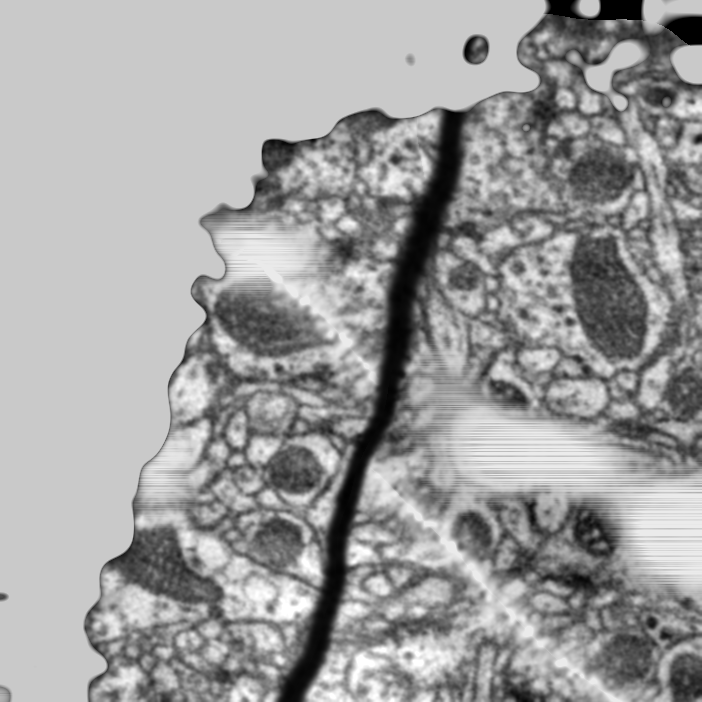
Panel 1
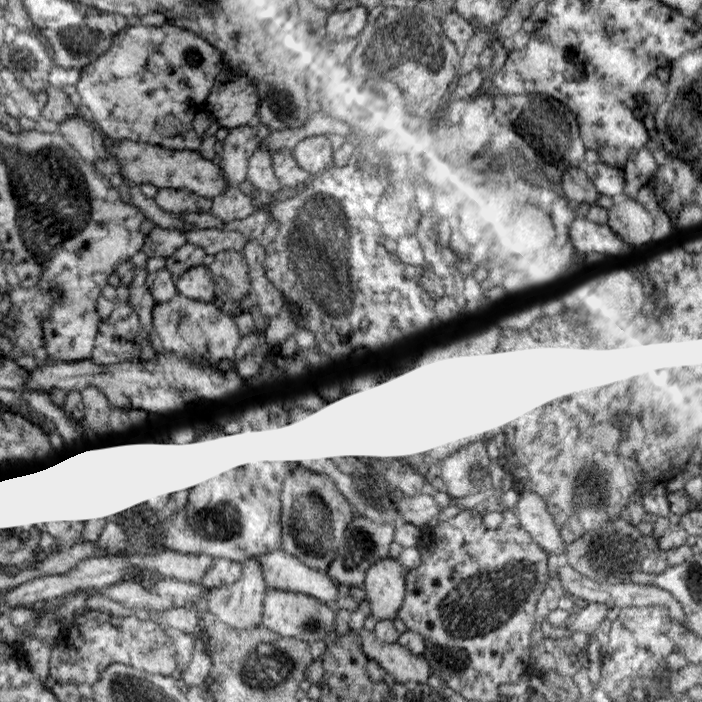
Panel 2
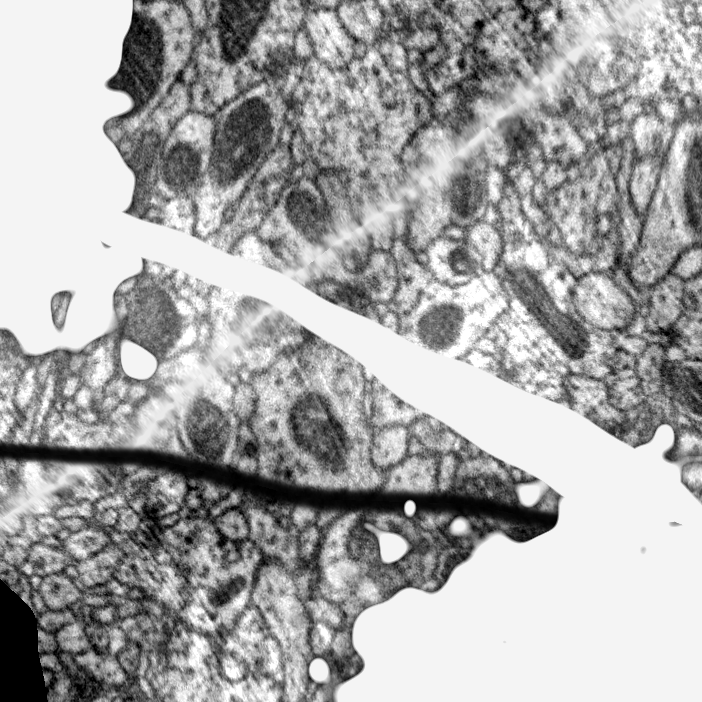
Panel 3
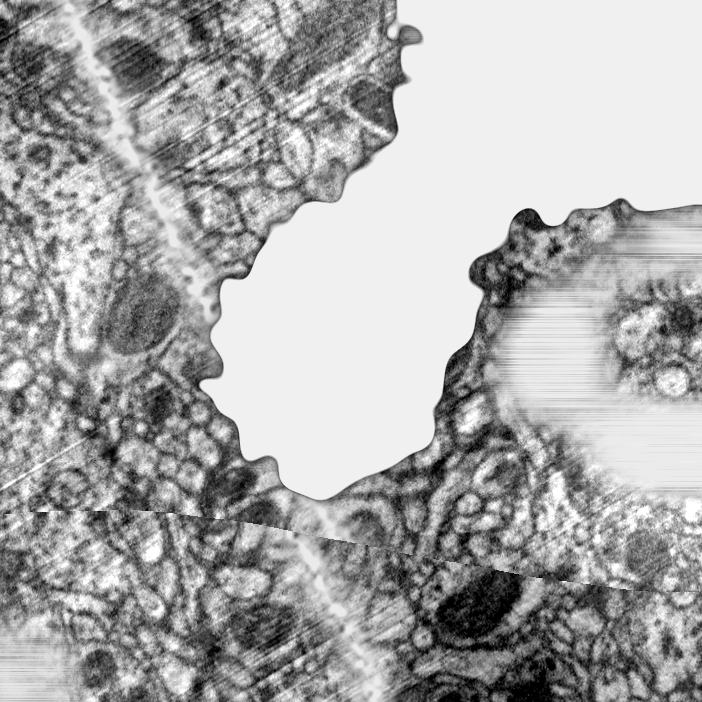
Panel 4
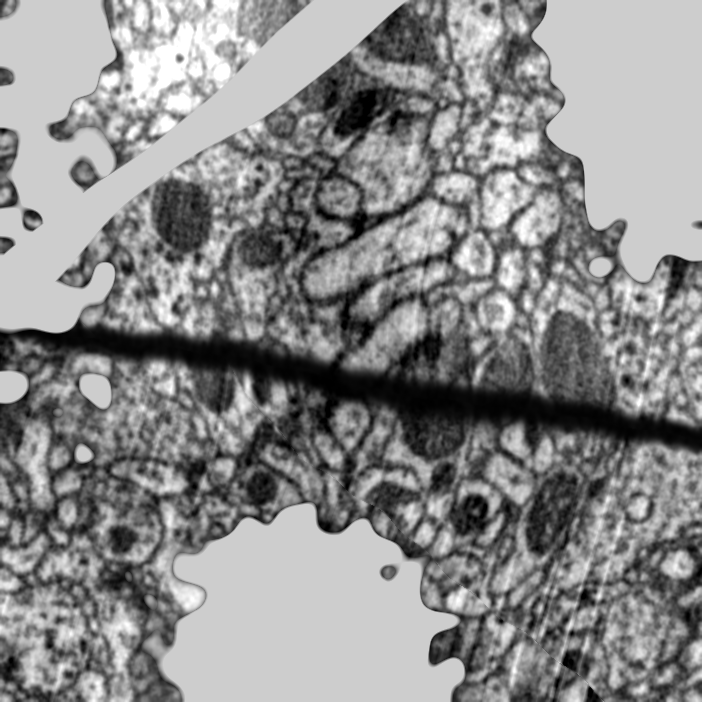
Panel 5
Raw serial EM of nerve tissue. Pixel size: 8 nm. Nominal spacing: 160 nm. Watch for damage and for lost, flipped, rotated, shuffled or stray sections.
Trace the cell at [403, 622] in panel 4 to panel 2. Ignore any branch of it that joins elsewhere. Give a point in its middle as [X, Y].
[385, 585]

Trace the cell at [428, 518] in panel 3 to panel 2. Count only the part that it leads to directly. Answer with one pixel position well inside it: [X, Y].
[314, 154]

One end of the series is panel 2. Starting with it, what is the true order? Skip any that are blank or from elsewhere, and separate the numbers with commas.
2, 1, 4, 5, 3

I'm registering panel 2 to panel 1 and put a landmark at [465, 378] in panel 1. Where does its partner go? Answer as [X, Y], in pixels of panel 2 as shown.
[374, 483]

